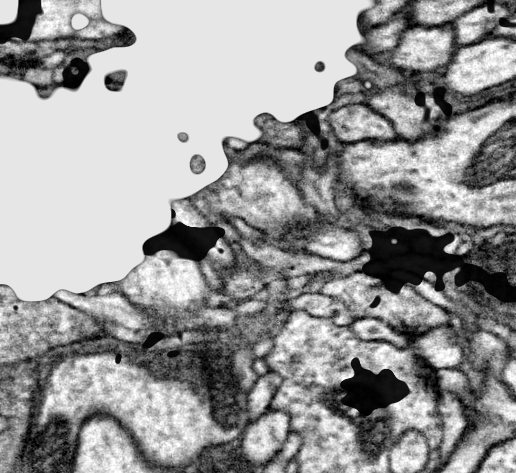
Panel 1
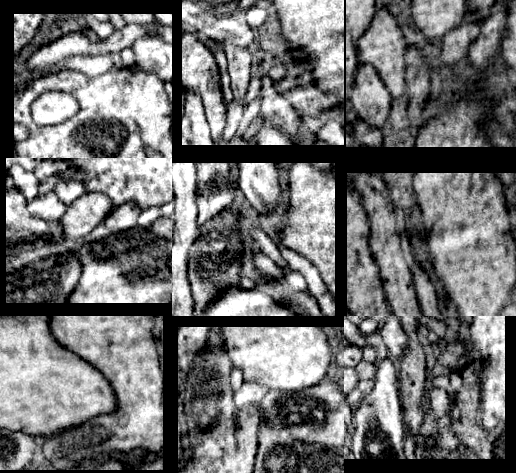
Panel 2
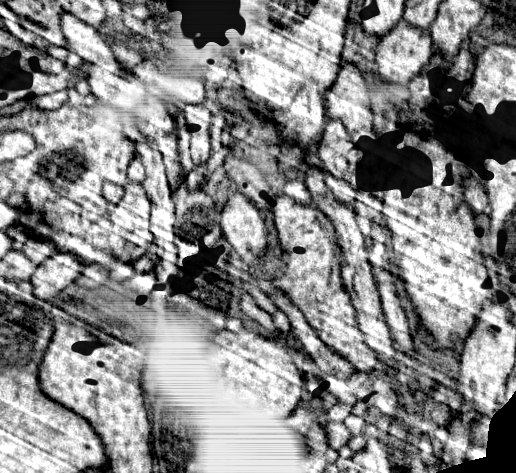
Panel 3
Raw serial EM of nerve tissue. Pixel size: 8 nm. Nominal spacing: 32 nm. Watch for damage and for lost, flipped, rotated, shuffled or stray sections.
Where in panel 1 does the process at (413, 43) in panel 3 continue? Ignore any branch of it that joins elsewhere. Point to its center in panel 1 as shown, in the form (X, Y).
(426, 49)

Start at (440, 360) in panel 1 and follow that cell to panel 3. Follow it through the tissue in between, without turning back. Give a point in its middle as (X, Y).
(111, 88)

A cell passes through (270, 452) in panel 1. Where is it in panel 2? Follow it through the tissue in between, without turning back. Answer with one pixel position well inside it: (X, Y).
(82, 216)

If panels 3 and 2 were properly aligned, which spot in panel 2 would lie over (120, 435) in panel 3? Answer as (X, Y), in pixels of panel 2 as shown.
(136, 384)

